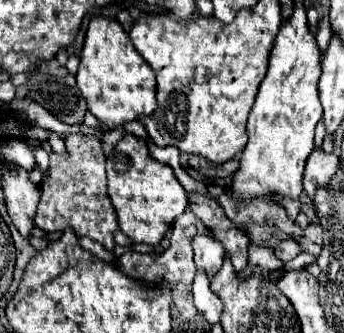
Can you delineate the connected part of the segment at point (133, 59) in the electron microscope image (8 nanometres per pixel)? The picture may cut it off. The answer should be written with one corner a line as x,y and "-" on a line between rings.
93,17
85,35
81,63
77,71
77,85
87,101
87,109
109,127
123,125
141,115
155,111
155,73
139,57
139,51
131,45
129,35
123,31
117,19

